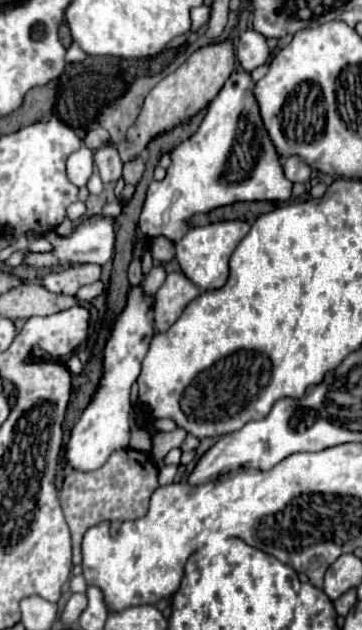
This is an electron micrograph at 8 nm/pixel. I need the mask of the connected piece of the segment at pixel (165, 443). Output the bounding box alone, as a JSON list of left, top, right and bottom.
[151,428,187,466]

